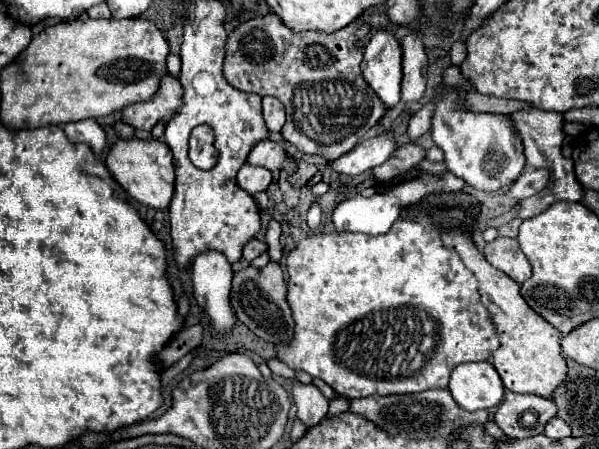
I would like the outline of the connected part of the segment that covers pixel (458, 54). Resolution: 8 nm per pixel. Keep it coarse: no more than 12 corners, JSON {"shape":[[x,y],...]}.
{"shape":[[462,40],[452,44],[450,60],[460,66],[466,58],[466,46]]}

